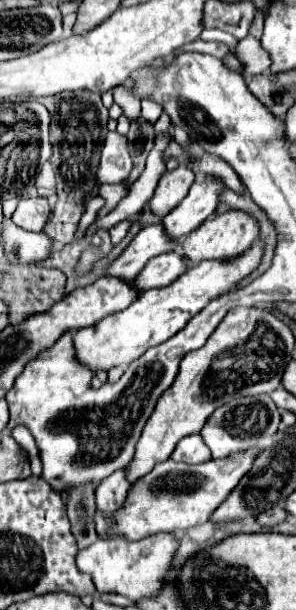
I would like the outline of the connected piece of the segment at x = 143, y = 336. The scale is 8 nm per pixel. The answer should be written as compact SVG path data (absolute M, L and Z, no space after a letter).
M256 240L244 254L240 254L236 258L204 260L192 268L188 268L188 262L180 250L152 258L144 266L140 276L134 278L134 284L140 290L146 290L146 292L142 292L142 296L138 296L138 300L134 304L130 304L128 308L124 308L112 316L106 316L104 320L98 320L96 324L92 324L88 328L80 328L74 334L74 346L76 346L78 360L88 364L94 372L100 368L110 370L114 366L128 366L138 356L142 356L148 348L162 344L164 340L168 340L176 332L180 332L180 328L184 328L192 320L192 316L196 316L200 310L204 310L204 306L208 302L234 290L246 276L250 276L258 268L262 254L264 254L264 242Z

